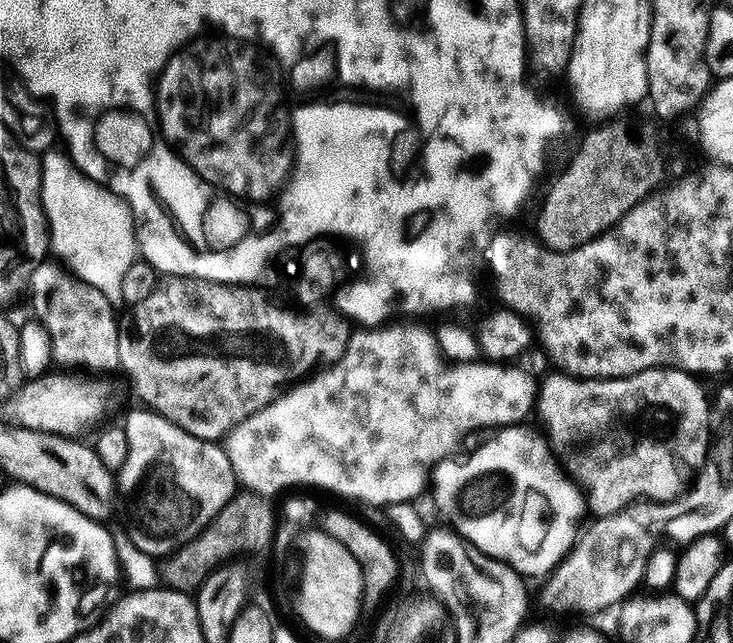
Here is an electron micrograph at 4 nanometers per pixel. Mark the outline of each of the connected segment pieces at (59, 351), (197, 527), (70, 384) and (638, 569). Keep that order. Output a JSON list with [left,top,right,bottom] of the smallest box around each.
[[30,262,122,368],[114,410,238,558],[12,370,108,438],[541,470,715,612]]

